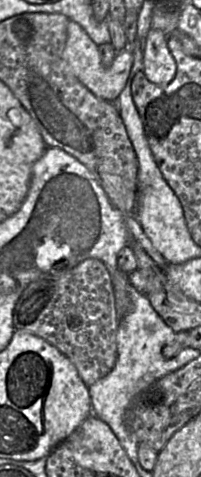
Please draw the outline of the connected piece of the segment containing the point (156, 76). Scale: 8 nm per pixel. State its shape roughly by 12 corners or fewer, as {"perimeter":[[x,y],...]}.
{"perimeter":[[151,28],[143,73],[157,85],[170,83],[176,62],[168,35]]}

